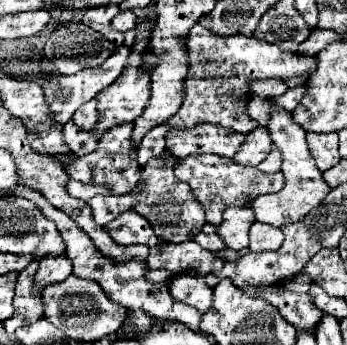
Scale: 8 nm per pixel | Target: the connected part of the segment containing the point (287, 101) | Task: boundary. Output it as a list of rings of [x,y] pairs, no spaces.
[[[305,86],[289,88],[289,90],[287,90],[283,96],[277,96],[277,98],[275,98],[275,102],[277,102],[277,106],[281,106],[283,110],[293,112],[293,110],[295,110],[295,106],[301,102],[303,94],[305,94]]]

